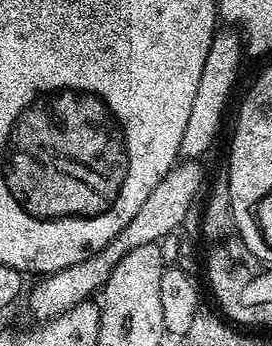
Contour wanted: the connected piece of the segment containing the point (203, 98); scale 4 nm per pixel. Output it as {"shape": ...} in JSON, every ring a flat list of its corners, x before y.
{"shape":[[236,31,228,32,232,33,217,32,210,43,210,51,206,51,202,79,198,79,198,95,194,95,194,104,190,107,190,120,186,122,186,131,182,131,181,158,203,158,203,153,215,143,216,132,224,121,224,108,232,97,232,88,235,87,236,76,240,73,240,60,246,57,241,34]]}

